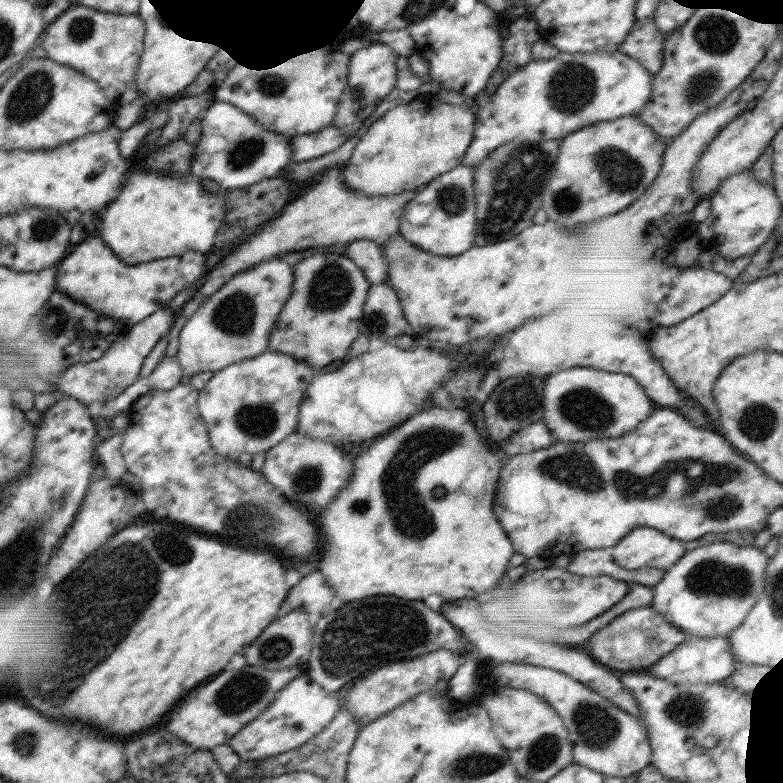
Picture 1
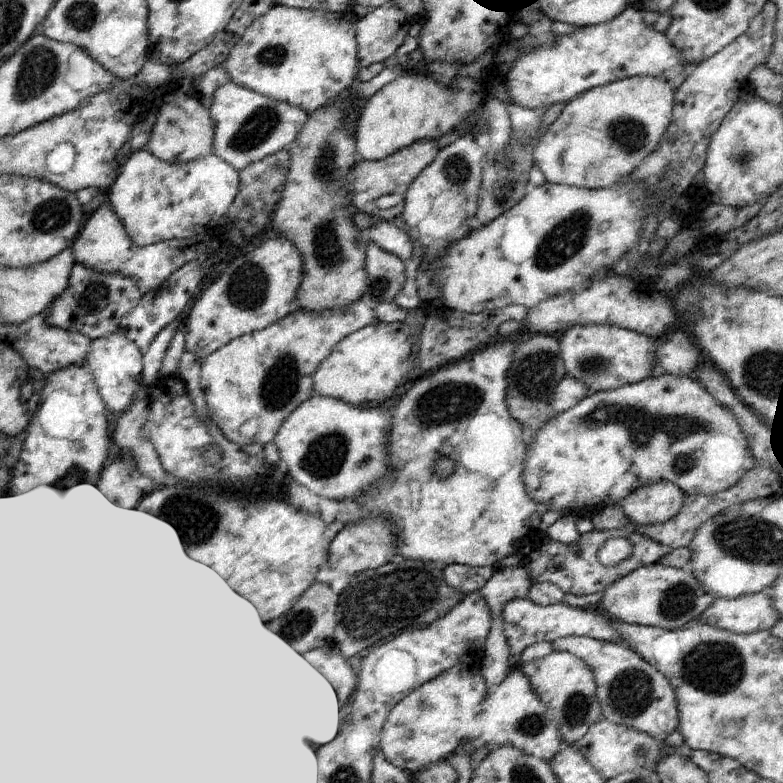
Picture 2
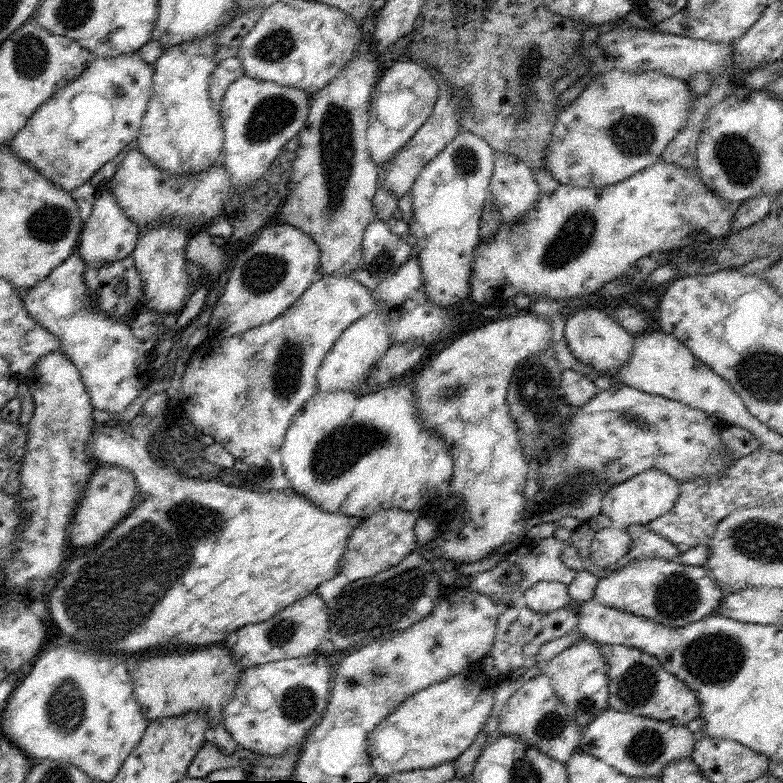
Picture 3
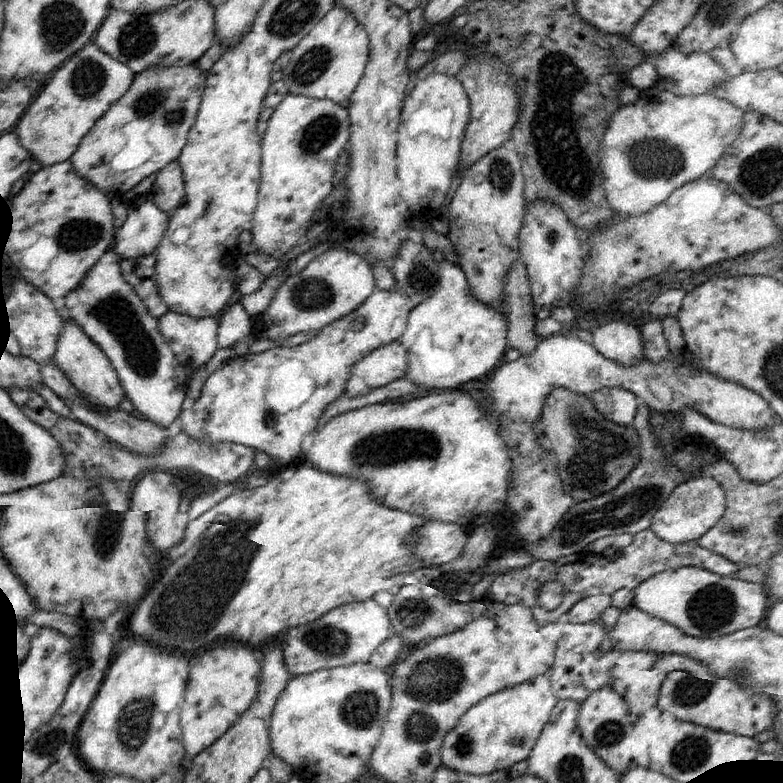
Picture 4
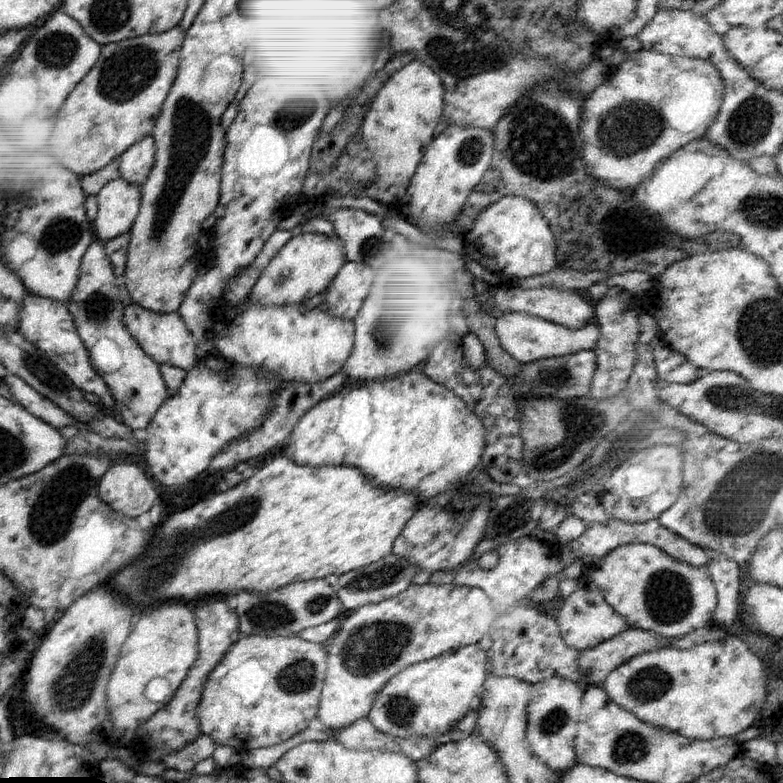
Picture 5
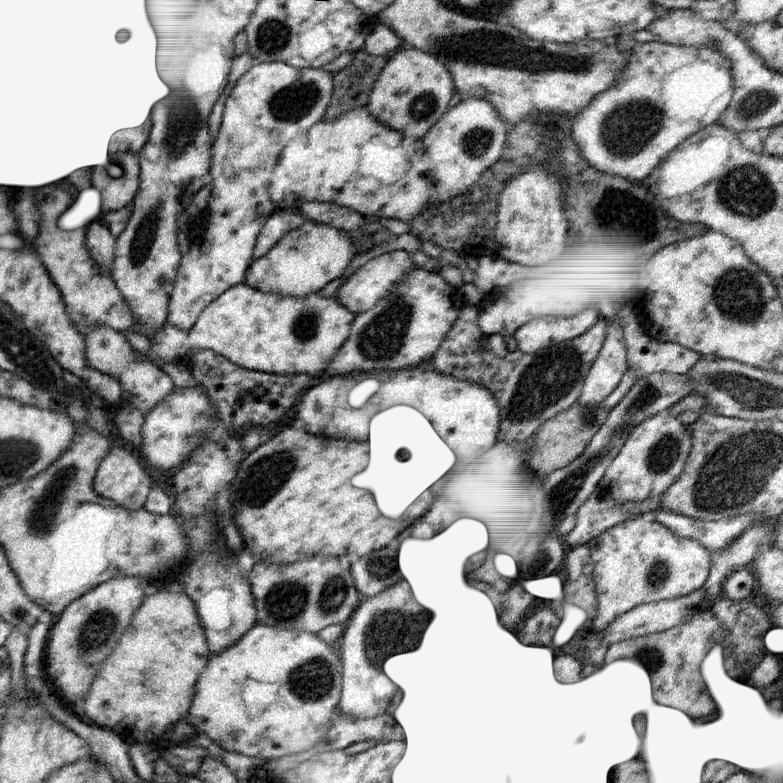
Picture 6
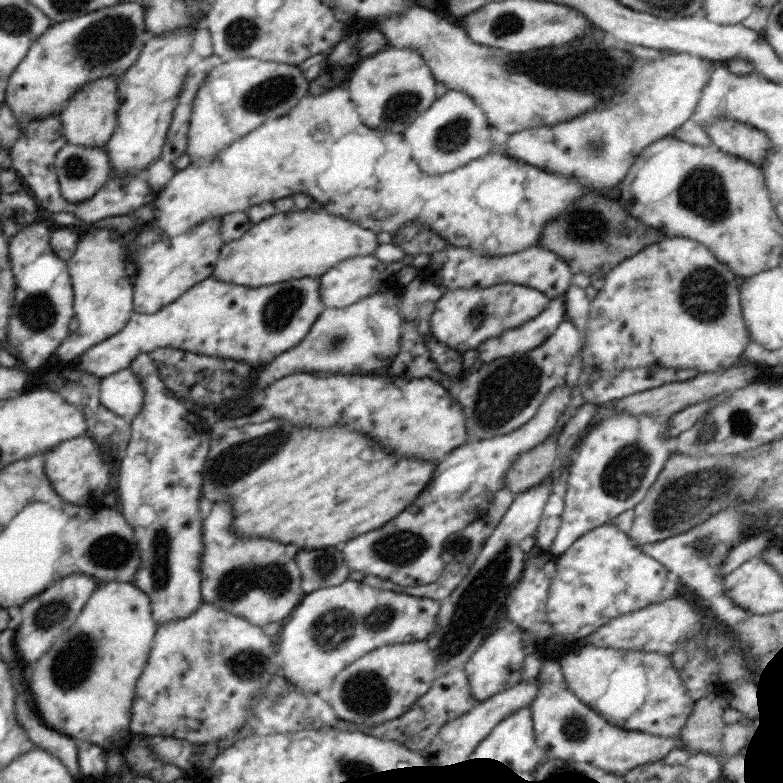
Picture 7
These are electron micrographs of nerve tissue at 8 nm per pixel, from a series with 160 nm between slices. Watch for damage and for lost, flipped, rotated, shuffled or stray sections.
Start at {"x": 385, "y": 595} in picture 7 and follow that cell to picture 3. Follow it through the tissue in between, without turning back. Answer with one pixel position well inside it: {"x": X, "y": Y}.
{"x": 334, "y": 765}

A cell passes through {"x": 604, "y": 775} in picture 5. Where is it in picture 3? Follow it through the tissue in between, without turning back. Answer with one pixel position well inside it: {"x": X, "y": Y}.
{"x": 594, "y": 782}

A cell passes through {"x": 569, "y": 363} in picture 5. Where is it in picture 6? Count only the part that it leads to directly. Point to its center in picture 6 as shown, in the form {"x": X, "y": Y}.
{"x": 532, "y": 388}

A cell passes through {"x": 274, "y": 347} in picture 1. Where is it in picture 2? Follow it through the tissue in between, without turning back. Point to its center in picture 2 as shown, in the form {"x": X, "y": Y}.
{"x": 314, "y": 214}

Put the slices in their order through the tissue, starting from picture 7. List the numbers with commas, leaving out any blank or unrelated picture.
7, 6, 5, 4, 3, 2, 1

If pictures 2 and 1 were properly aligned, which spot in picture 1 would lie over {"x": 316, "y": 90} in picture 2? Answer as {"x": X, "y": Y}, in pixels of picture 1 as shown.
{"x": 316, "y": 115}

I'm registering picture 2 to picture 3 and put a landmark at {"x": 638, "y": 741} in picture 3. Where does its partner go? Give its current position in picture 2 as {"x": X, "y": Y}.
{"x": 637, "y": 746}

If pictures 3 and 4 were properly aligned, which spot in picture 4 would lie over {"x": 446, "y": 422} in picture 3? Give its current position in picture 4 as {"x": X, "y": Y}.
{"x": 486, "y": 441}

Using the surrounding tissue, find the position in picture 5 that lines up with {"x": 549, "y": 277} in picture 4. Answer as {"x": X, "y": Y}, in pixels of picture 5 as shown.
{"x": 498, "y": 251}

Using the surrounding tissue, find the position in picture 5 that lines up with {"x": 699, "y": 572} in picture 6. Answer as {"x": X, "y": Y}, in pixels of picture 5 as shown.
{"x": 705, "y": 596}

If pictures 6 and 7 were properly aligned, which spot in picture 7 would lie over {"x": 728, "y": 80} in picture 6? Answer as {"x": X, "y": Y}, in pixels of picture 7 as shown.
{"x": 679, "y": 91}

